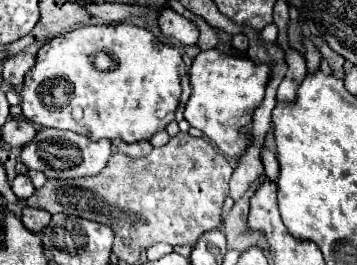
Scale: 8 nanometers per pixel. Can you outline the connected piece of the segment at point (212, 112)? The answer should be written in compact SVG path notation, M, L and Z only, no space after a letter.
M216 48L200 52L188 72L192 96L186 102L184 118L210 142L214 142L222 154L240 158L252 144L252 136L244 138L242 128L252 122L254 110L262 104L270 74L272 72L268 64L254 64L248 56L226 54Z

